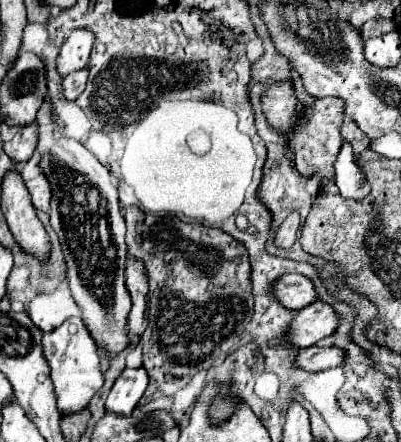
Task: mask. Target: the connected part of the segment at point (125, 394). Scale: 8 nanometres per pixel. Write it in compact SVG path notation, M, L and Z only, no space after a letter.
M143 367L125 369L119 375L119 379L115 381L115 385L105 401L105 409L109 413L117 413L117 415L131 415L131 411L137 407L139 399L143 397L147 383L149 383L149 377Z

